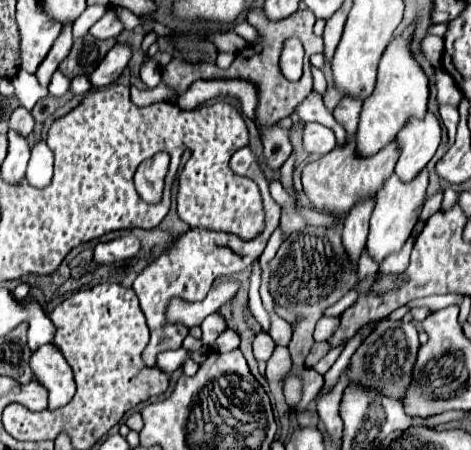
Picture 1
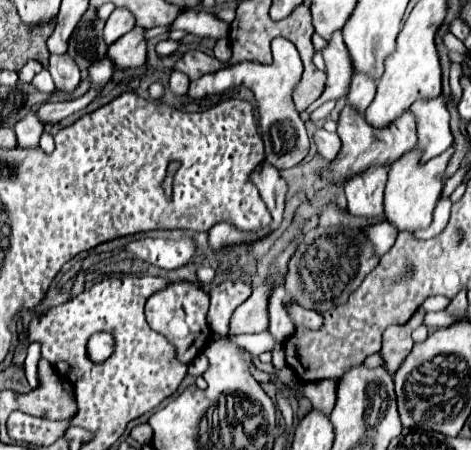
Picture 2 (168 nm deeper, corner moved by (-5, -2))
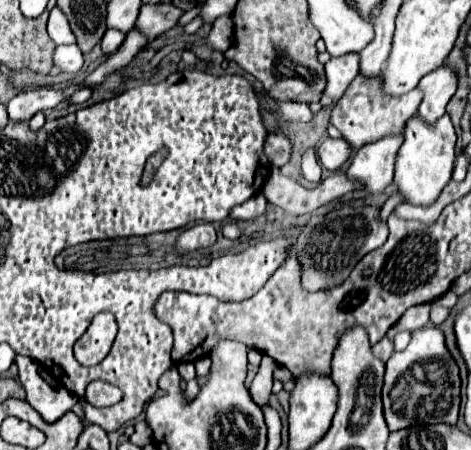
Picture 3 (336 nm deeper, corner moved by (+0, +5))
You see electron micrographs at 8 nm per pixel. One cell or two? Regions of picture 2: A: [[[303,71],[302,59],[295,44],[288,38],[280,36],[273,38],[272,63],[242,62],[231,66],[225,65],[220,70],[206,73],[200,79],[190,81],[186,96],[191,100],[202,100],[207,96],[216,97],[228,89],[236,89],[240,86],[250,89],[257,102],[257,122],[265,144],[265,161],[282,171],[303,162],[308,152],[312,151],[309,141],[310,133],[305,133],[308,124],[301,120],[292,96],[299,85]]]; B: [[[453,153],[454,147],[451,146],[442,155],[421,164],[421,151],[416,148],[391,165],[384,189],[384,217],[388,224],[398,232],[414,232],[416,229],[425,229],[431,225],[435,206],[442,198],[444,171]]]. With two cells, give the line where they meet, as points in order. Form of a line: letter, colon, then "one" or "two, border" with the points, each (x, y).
A: one
B: one

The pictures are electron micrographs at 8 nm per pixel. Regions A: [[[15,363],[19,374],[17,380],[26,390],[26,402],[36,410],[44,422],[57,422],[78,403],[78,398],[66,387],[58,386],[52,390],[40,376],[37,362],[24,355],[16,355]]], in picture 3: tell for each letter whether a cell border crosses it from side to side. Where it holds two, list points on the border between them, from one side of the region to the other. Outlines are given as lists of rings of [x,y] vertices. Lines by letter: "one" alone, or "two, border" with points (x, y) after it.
A: one

